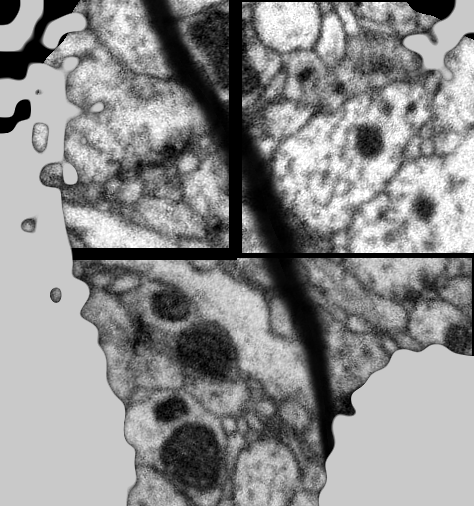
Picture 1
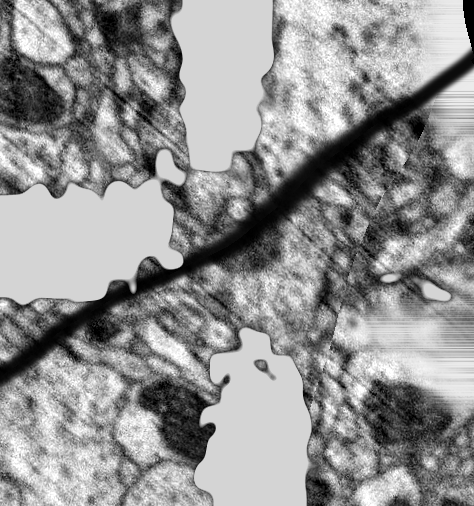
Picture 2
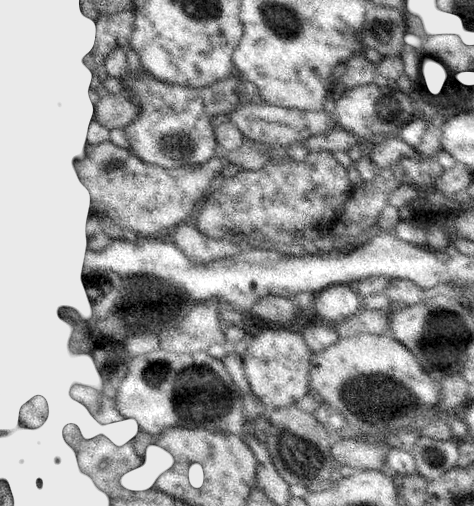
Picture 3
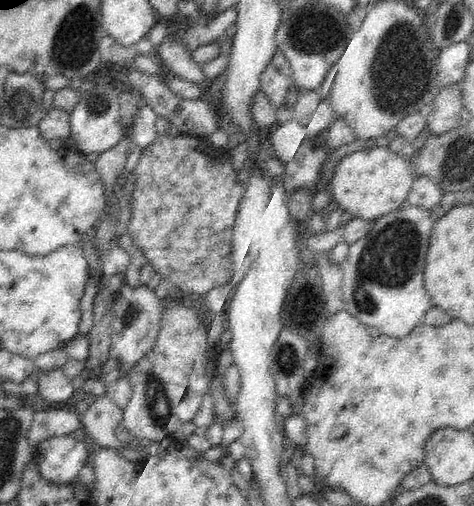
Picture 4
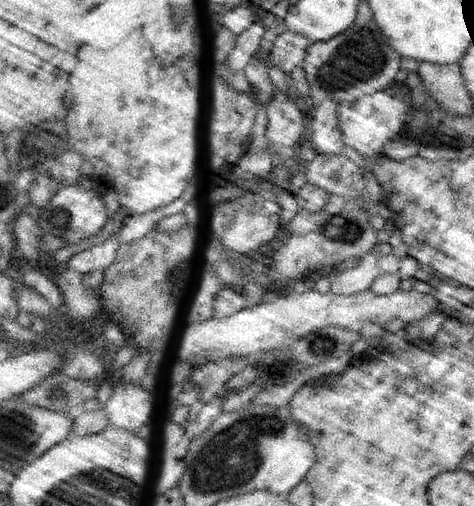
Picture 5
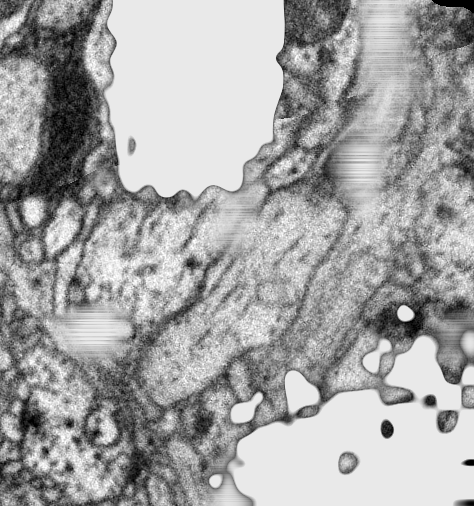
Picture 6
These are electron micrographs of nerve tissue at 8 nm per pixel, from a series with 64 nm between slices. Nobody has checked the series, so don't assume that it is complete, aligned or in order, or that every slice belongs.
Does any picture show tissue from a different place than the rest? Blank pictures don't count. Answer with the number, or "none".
6

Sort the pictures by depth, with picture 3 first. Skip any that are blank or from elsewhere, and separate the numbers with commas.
3, 1, 4, 5, 2

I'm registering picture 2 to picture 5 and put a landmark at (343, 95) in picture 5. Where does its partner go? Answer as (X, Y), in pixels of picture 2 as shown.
(46, 125)

